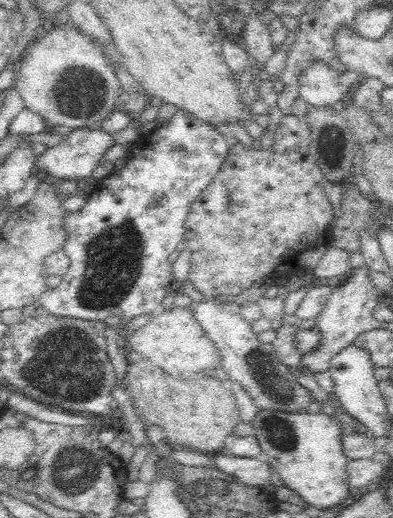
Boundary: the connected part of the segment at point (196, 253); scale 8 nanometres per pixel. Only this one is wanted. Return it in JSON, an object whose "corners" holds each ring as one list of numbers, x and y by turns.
{"corners":[[294,114,285,115,275,129,275,135,272,137,272,145,269,149,254,149,246,147,241,143,236,143,234,147,229,149,228,155,223,161,221,169,217,171,211,185,199,194,199,197,191,203,189,213,185,221,184,231,184,248,191,254,191,271,189,271,188,281,193,285,193,289,197,290,206,299,212,299,218,295,236,296,252,287,255,281,260,279,269,279,269,286,275,285,279,281,279,277,283,275,291,275,297,271,295,261,299,259,299,255,317,249,317,241,325,241,323,245,329,246,329,235,332,222,335,220,333,215,333,204,327,199,324,189,325,177,321,168,317,165,314,157,311,157,310,147,310,129,308,121,303,116,295,116]]}

